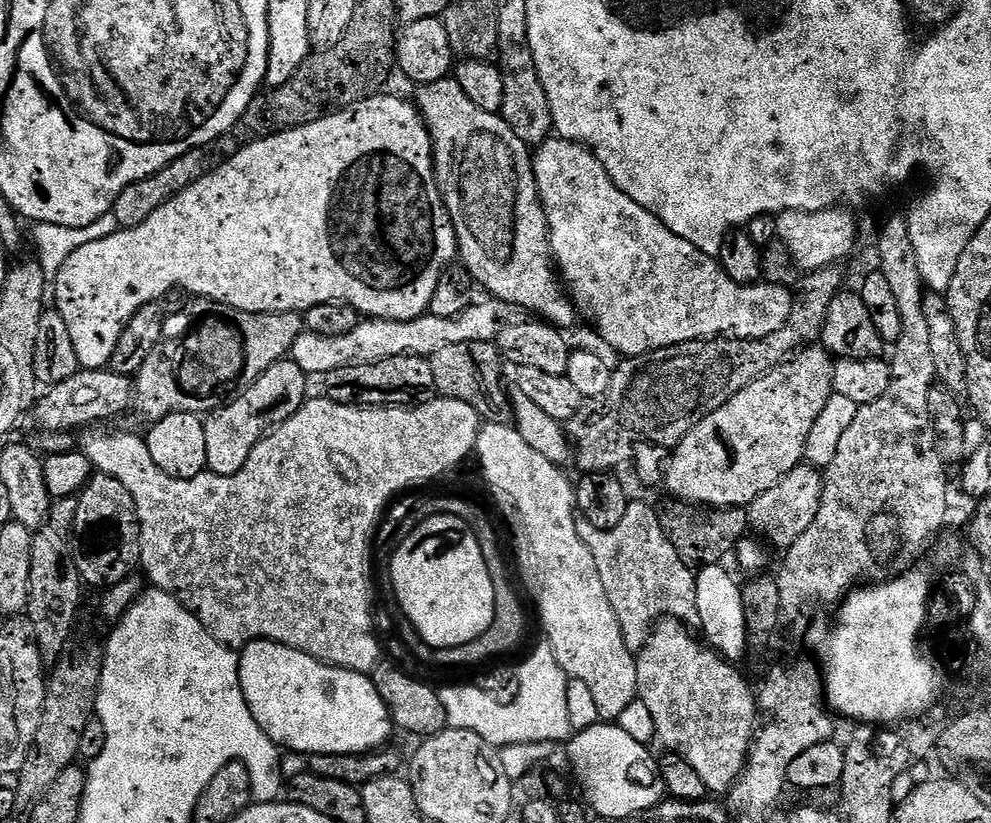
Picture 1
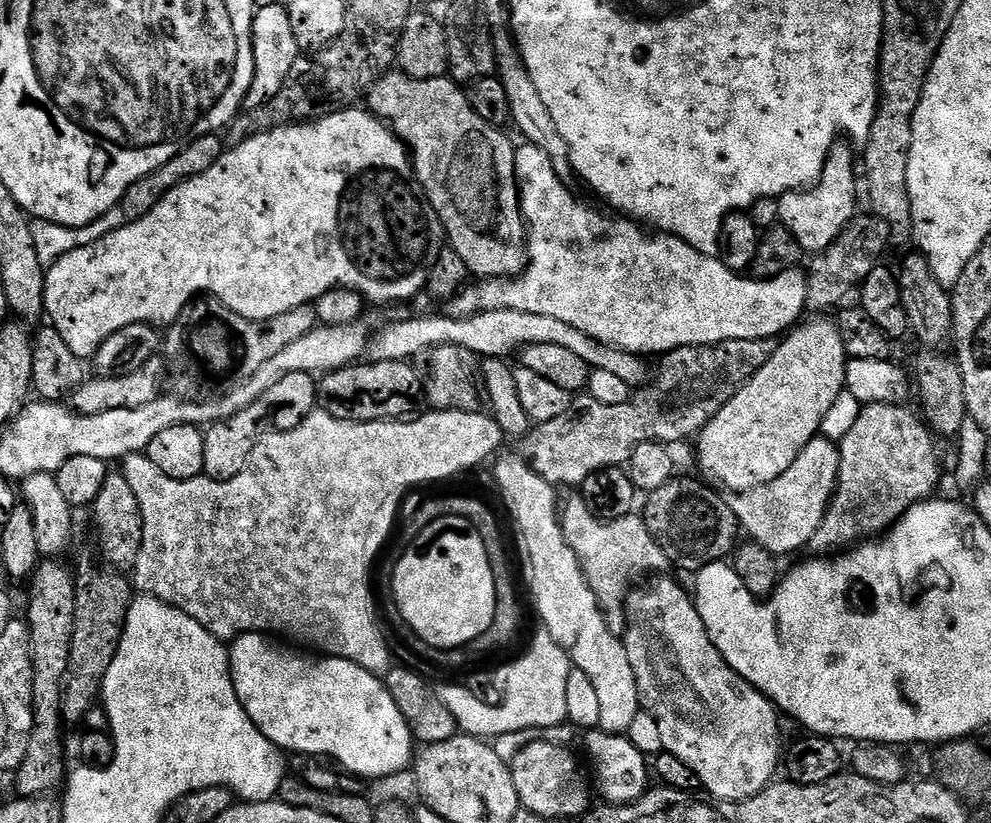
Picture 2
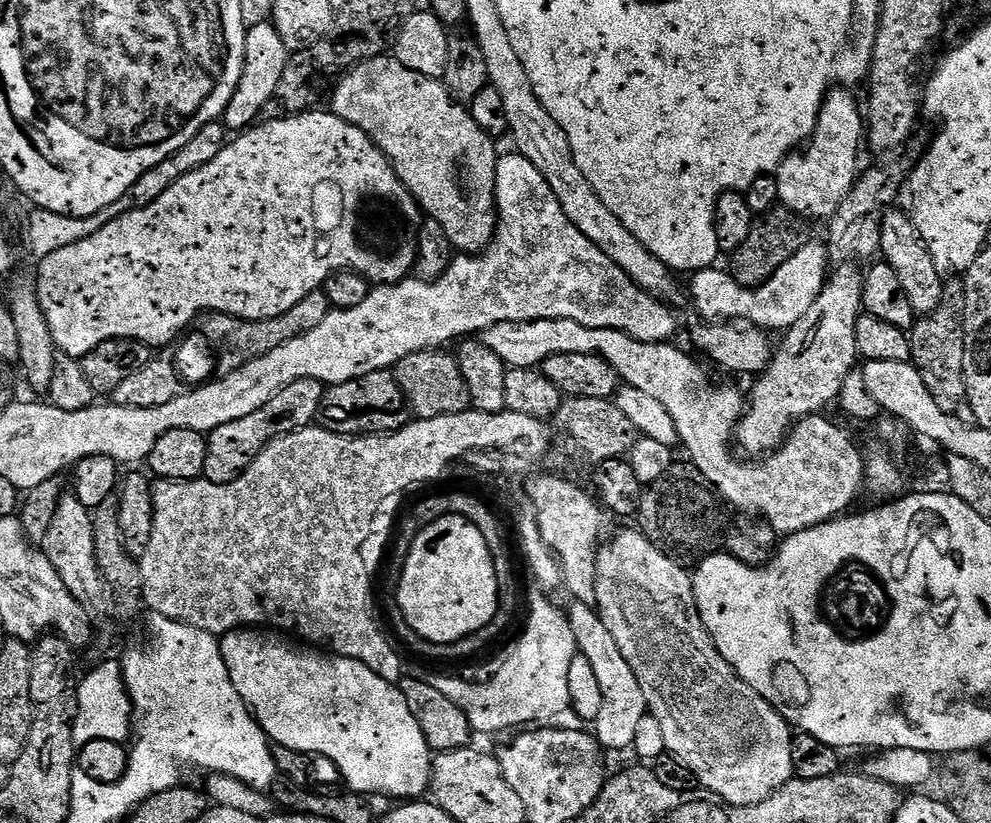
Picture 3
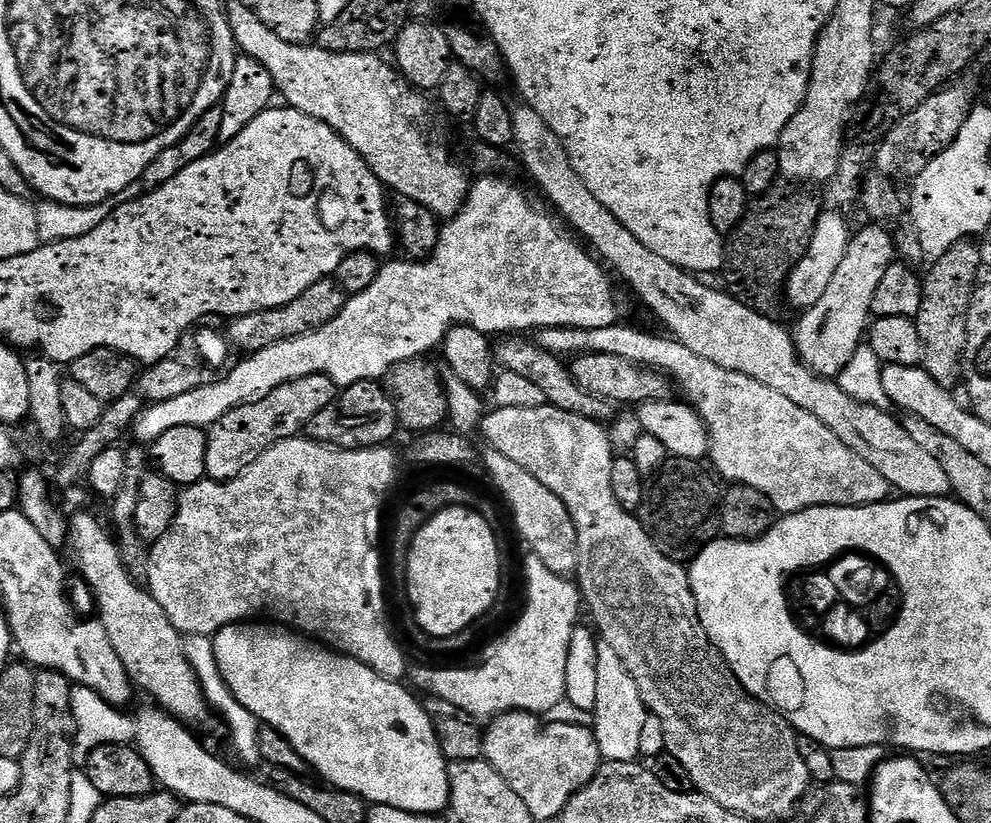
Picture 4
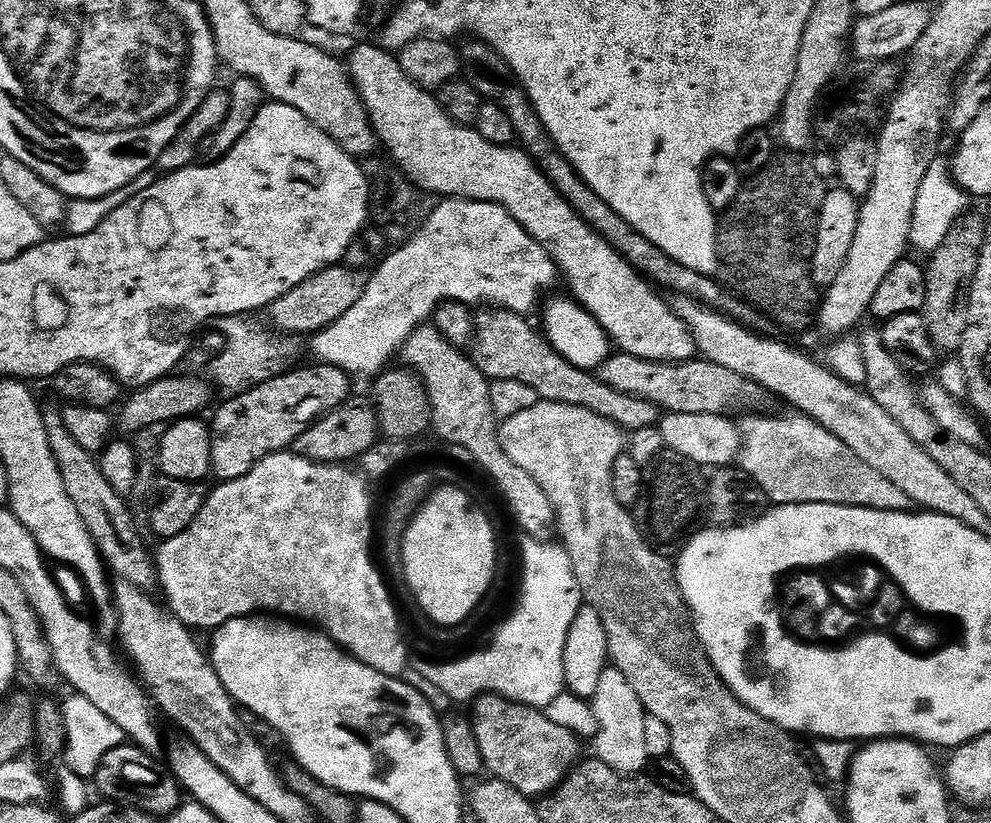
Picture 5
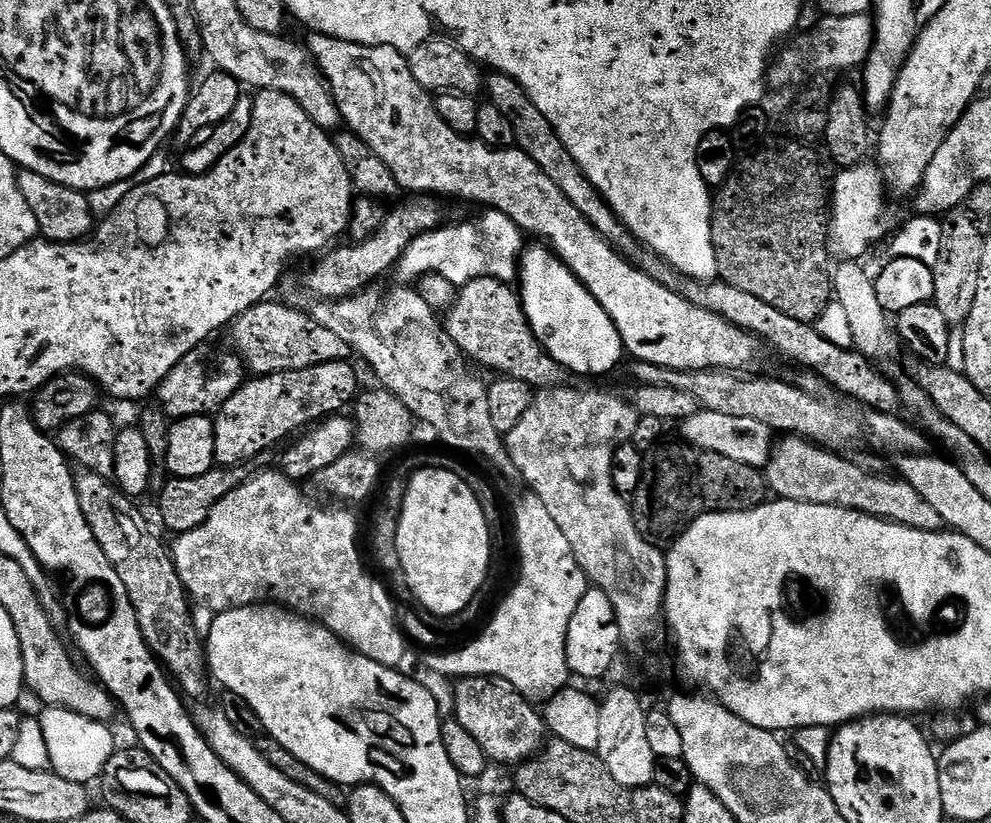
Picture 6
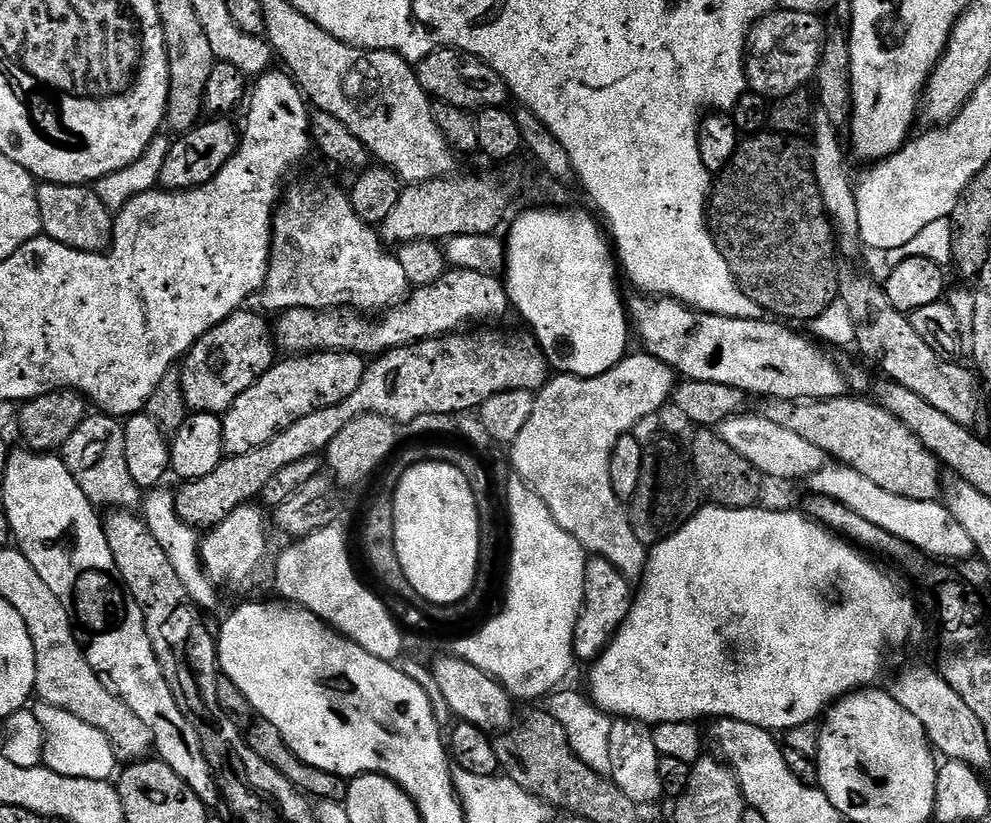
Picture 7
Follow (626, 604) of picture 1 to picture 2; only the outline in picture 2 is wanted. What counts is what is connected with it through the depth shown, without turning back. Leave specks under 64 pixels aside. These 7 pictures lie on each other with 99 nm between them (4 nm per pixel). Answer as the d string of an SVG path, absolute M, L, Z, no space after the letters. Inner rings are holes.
M576 494L565 508L563 505L560 528L564 531L570 550L574 550L574 554L580 559L588 585L594 590L601 608L609 617L623 617L624 602L633 587L632 575L635 572L660 574L664 567L669 567L668 556L652 537L650 526L644 521L643 515L633 514L617 520L602 520L592 513L583 495Z

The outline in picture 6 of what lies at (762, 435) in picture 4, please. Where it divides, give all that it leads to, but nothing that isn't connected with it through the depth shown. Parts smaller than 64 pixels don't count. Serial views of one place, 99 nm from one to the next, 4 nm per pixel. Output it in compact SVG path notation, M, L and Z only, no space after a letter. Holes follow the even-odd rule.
M790 436L781 441L781 444L779 441L775 445L772 459L768 461L766 469L768 487L779 499L849 508L867 516L876 516L880 520L910 526L914 530L938 532L945 527L942 518L938 518L938 510L933 510L930 502L926 502L926 498L922 498L922 494L918 494L918 490L914 490L914 486L910 486L905 480L899 478L887 480L884 476L875 476L874 473L867 472L866 469L859 468L858 465L851 464L848 460L843 460L845 458L843 455L830 452L826 448L819 448L811 440L802 440L799 436Z

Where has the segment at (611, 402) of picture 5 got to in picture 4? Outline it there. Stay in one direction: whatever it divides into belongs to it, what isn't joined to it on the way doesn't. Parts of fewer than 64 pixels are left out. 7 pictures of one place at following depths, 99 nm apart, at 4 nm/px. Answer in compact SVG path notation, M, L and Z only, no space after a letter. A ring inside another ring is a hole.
M512 334L501 340L504 341L501 344L497 343L494 348L495 363L503 371L523 374L528 381L534 382L540 387L542 394L546 394L548 403L554 405L558 410L566 410L566 414L578 414L582 418L601 422L608 422L608 419L618 412L617 405L612 404L609 400L603 400L582 390L582 386L578 386L578 382L574 382L571 367L561 357L550 354L540 347L539 343L532 341L531 344L528 341L531 339L520 334Z

